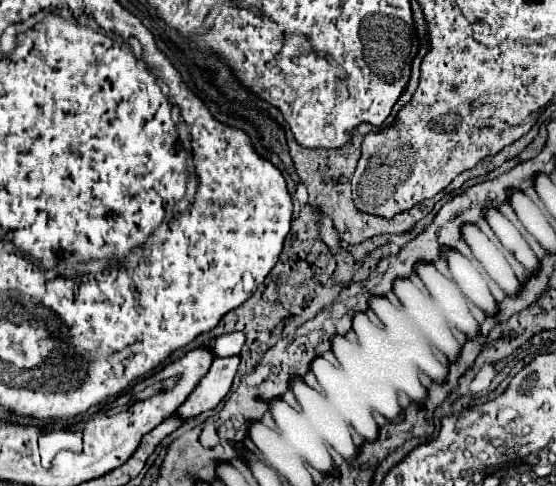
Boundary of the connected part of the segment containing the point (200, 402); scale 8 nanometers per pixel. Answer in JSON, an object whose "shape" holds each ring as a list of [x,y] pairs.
{"shape":[[[237,356],[215,358],[213,366],[209,368],[209,374],[205,374],[205,378],[195,386],[193,394],[189,394],[181,408],[177,408],[175,416],[181,420],[189,420],[199,416],[201,412],[213,410],[231,390],[237,366],[239,366]]]}

